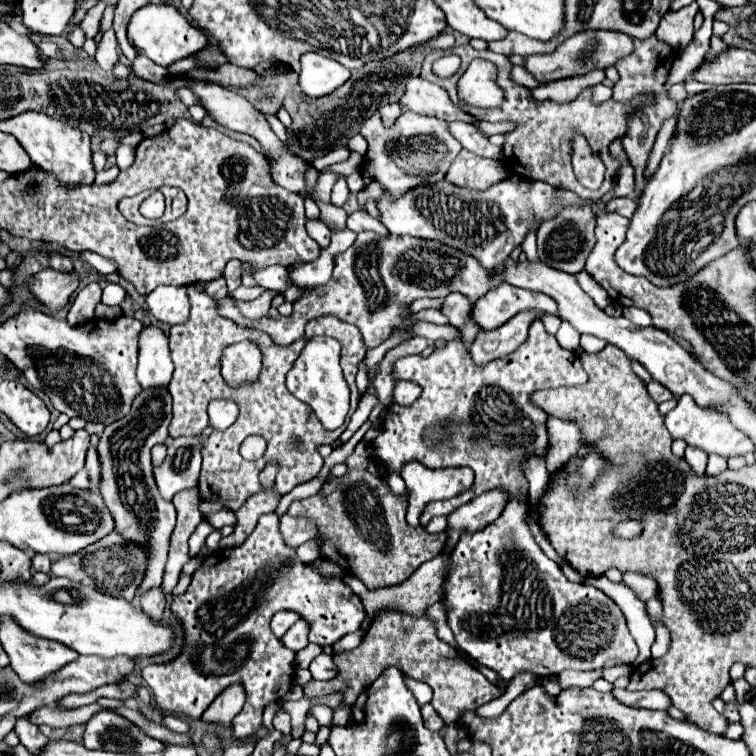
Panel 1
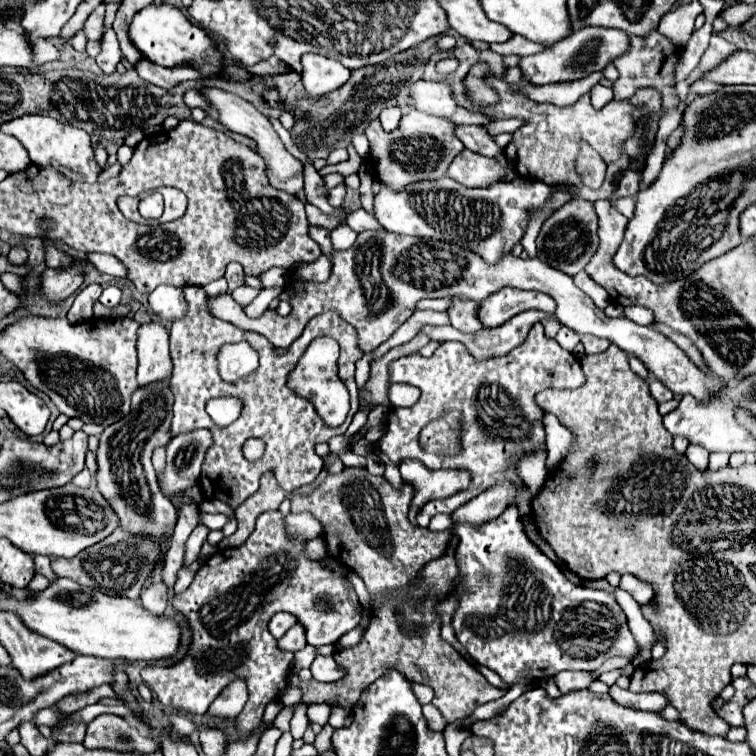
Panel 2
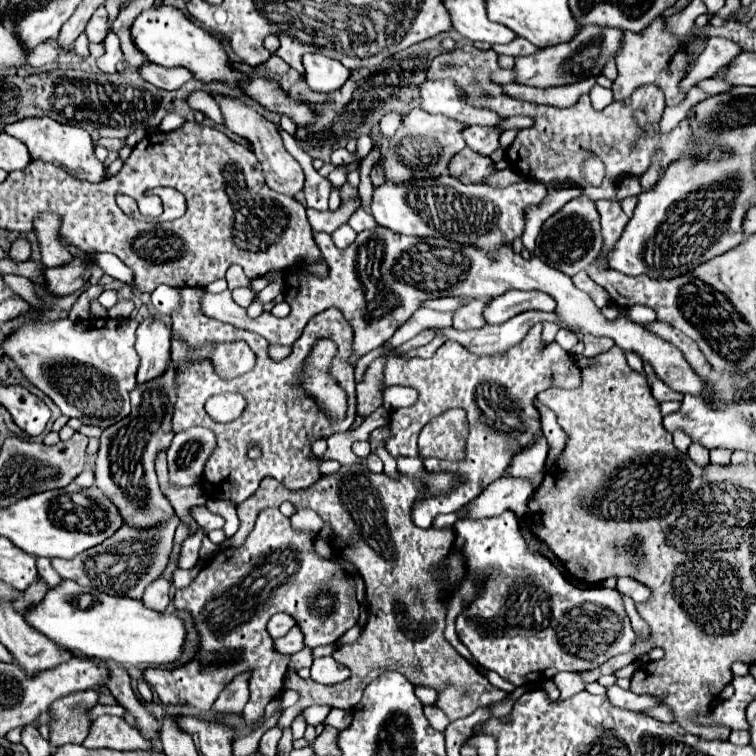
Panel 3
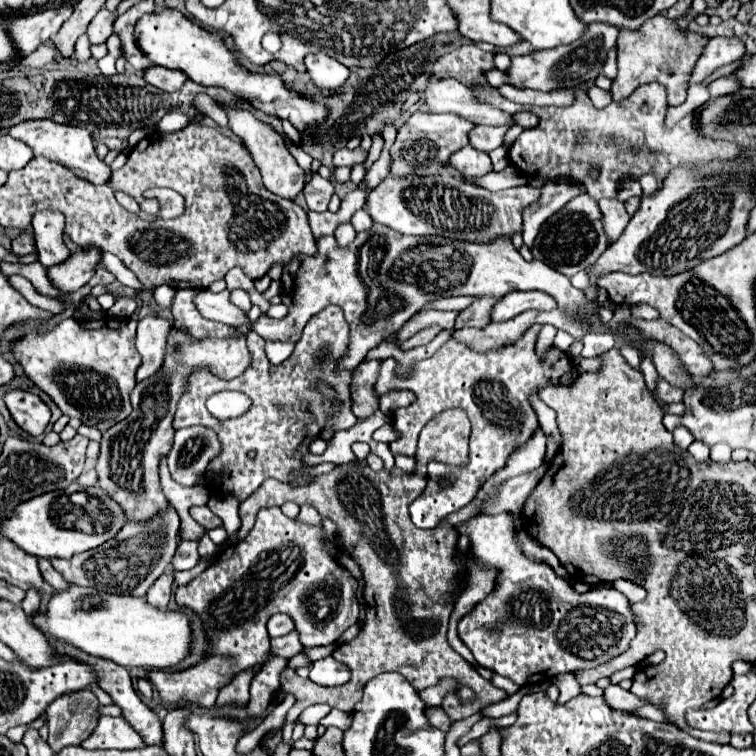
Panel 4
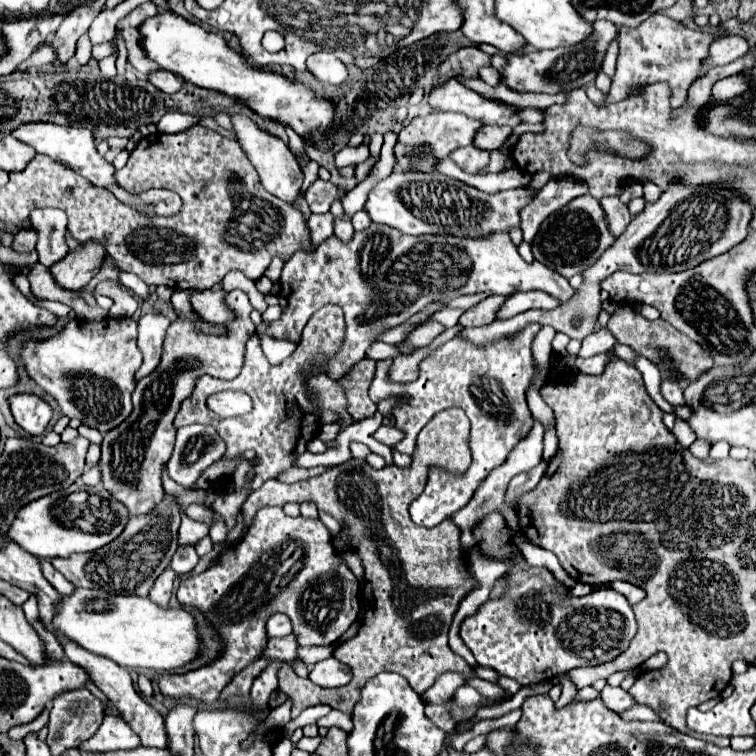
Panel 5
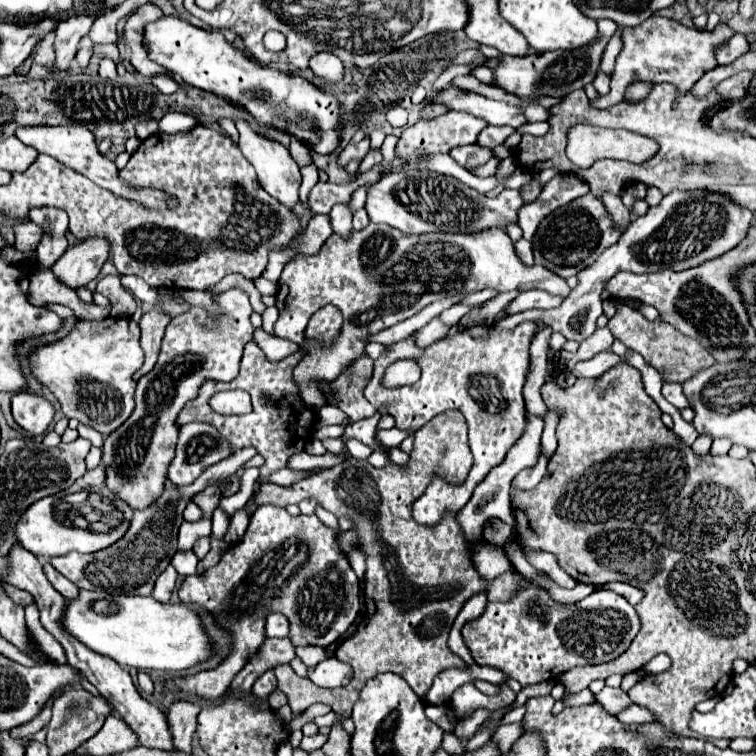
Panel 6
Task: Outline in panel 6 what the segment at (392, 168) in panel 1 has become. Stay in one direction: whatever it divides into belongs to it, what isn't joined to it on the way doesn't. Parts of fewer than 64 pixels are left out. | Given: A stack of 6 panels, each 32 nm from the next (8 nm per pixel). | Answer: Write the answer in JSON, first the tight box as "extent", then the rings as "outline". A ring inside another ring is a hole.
{"extent":[396,112,488,162],"outline":[[[448,112],[446,116],[440,116],[438,120],[418,120],[414,126],[404,128],[402,138],[398,140],[398,146],[396,146],[396,154],[408,158],[410,162],[424,158],[424,154],[446,154],[454,146],[474,144],[478,140],[478,134],[486,126],[488,126],[486,120],[472,116],[468,112]]]}

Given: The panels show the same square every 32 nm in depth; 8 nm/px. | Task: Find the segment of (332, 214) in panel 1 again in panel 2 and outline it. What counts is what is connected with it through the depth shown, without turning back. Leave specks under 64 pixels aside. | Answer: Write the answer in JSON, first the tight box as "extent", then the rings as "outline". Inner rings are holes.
{"extent":[272,120,334,214],"outline":[[[272,120],[272,124],[274,124],[274,130],[278,132],[280,140],[284,142],[286,150],[288,150],[290,154],[294,154],[298,160],[302,160],[302,164],[304,164],[304,172],[306,172],[306,182],[304,182],[306,200],[308,200],[310,204],[314,204],[316,208],[320,208],[322,212],[332,214],[332,212],[334,212],[334,208],[328,204],[328,198],[326,196],[322,176],[316,172],[316,168],[312,166],[310,158],[308,158],[306,154],[302,154],[302,152],[296,148],[296,142],[292,142],[292,138],[286,138],[286,128],[284,128],[284,126],[282,126],[278,120]]]}

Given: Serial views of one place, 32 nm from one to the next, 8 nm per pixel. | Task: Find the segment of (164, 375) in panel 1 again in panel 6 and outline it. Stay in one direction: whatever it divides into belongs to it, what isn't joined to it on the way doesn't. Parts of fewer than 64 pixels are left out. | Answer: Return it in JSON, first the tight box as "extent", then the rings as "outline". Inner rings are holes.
{"extent":[134,310,170,380],"outline":[[[150,310],[142,316],[142,320],[140,320],[140,330],[142,330],[140,344],[144,348],[146,360],[144,360],[142,368],[134,372],[134,380],[140,380],[146,372],[150,372],[154,368],[154,364],[158,360],[158,352],[160,352],[160,342],[162,342],[162,336],[164,336],[168,322],[170,322],[170,316],[164,312],[158,312],[158,310]]]}

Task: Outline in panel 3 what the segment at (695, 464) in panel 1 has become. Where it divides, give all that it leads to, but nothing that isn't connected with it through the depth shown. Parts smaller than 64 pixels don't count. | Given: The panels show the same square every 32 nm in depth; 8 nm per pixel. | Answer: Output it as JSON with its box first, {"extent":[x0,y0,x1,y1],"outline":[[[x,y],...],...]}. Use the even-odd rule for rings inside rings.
{"extent":[688,442,708,464],"outline":[[[692,442],[688,448],[688,454],[696,464],[708,464],[708,448],[704,448],[702,444]]]}

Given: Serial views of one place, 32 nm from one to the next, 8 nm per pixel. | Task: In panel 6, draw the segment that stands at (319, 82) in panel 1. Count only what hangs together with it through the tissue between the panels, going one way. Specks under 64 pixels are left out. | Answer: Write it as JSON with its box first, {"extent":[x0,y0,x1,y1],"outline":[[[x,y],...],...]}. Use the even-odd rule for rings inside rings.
{"extent":[310,52,344,82],"outline":[[[318,52],[316,56],[312,56],[310,68],[326,82],[338,82],[344,78],[344,66],[340,58],[330,52]]]}

